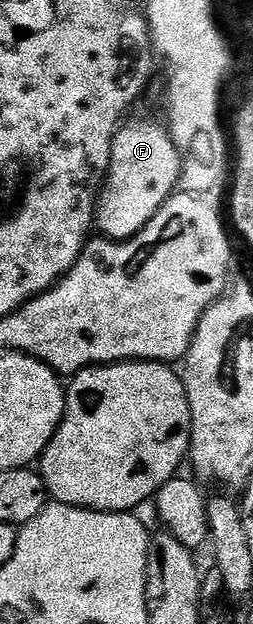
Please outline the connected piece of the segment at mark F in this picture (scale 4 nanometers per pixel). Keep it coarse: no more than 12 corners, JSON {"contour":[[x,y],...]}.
{"contour":[[163,123],[114,135],[97,233],[125,242],[175,193],[183,155]]}

